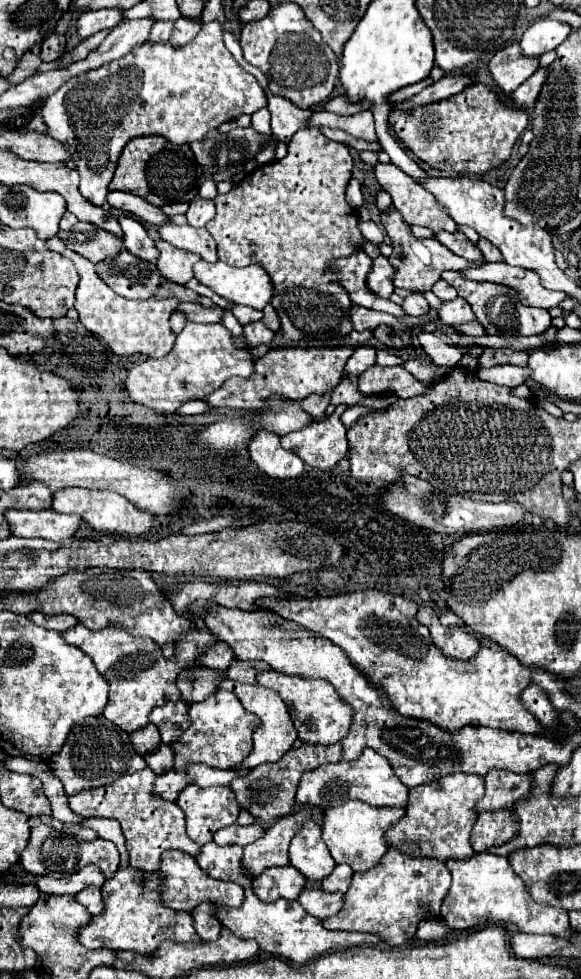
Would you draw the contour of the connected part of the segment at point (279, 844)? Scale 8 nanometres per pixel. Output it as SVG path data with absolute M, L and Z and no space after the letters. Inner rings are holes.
M302 808L290 816L280 818L264 832L262 838L244 846L242 870L252 876L258 876L270 866L290 864L288 844L290 838L296 834L296 828L302 824L302 818L306 818L306 814L314 814L322 822L322 810L318 808Z

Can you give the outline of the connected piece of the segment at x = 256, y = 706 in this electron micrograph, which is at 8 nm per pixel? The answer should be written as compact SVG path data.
M232 680L222 682L220 686L232 690L232 692L238 696L238 700L242 702L244 710L250 712L250 714L254 714L254 716L258 716L258 718L260 718L260 724L262 724L260 730L256 730L256 734L252 736L252 740L254 740L252 752L250 752L240 764L236 764L232 770L254 768L254 766L258 766L258 764L262 764L262 762L274 762L274 760L282 758L282 756L292 748L292 742L296 740L296 730L294 730L294 726L292 726L292 722L290 722L290 714L288 714L288 708L284 706L282 698L280 698L278 694L274 694L274 690L270 690L270 688L252 686L252 684L242 684L242 682L232 682Z

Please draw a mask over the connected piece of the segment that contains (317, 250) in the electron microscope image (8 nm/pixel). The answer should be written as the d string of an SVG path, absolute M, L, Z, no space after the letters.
M304 128L304 130L298 130L292 140L288 142L288 154L286 158L282 160L274 160L270 164L262 164L258 166L254 172L250 172L240 184L236 184L228 194L224 196L216 196L214 198L214 204L216 204L216 218L212 218L208 224L206 224L206 230L214 236L216 244L218 244L218 258L230 266L246 266L246 264L258 264L262 266L270 280L272 280L272 286L274 286L274 296L272 296L272 306L276 308L278 312L278 318L280 318L280 332L282 332L282 342L284 344L292 344L292 342L300 342L300 346L314 346L314 348L324 348L324 346L332 346L332 344L344 344L346 338L350 336L352 332L352 320L350 320L350 308L352 308L352 300L350 300L350 294L344 290L344 286L340 284L338 280L338 272L332 268L334 260L338 258L348 258L352 256L354 252L362 250L364 246L364 236L358 228L358 212L346 202L346 196L344 196L344 190L348 186L352 178L352 156L350 156L350 148L342 142L334 142L334 140L328 140L320 130L314 130L314 128Z

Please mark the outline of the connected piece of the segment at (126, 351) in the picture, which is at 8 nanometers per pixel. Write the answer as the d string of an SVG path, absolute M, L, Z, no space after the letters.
M58 236L50 238L48 246L50 246L50 250L60 252L62 256L70 258L76 264L76 270L80 274L80 284L78 284L78 290L76 290L74 308L78 310L80 322L86 326L86 330L104 338L104 342L112 348L112 352L116 352L120 356L148 354L152 358L160 358L160 356L164 356L172 350L176 334L170 330L168 318L176 310L176 306L180 304L178 300L170 300L170 298L168 300L152 298L152 300L146 300L146 302L126 300L126 298L118 296L106 282L102 282L102 278L94 270L94 264L88 258L80 256L78 252L68 250L62 238L60 240L58 240Z

